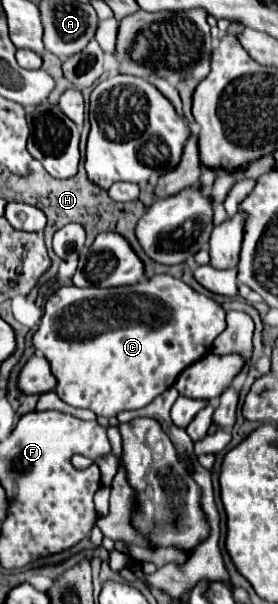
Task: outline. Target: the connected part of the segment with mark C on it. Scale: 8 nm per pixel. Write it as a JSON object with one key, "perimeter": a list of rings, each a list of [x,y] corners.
{"perimeter":[[[162,274],[162,276],[154,276],[154,278],[148,278],[144,282],[138,282],[134,286],[120,286],[120,288],[78,288],[78,286],[64,286],[60,290],[56,290],[50,300],[46,302],[46,308],[44,308],[44,316],[42,316],[42,322],[38,326],[38,330],[34,332],[34,346],[36,346],[36,354],[42,354],[46,356],[46,360],[50,362],[52,366],[52,374],[56,376],[58,380],[58,386],[56,386],[56,394],[70,406],[74,408],[88,408],[92,410],[96,416],[106,416],[106,418],[112,418],[116,416],[118,412],[122,410],[134,410],[134,408],[142,408],[146,404],[150,404],[158,394],[162,394],[164,390],[168,390],[178,374],[190,366],[194,360],[206,356],[210,350],[212,350],[212,342],[216,340],[216,336],[226,328],[226,322],[224,322],[224,308],[212,300],[210,296],[204,296],[200,292],[196,292],[194,288],[190,288],[188,284],[184,284],[182,280],[178,278],[172,278],[168,274]]]}

